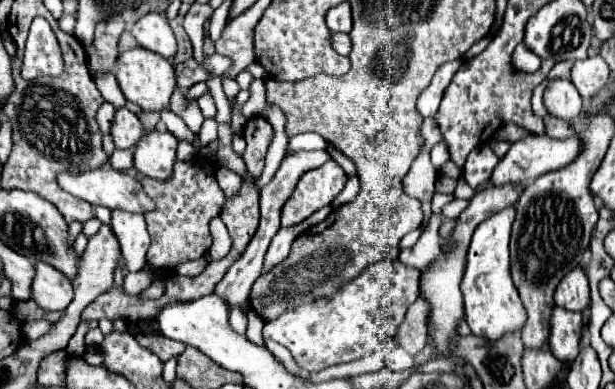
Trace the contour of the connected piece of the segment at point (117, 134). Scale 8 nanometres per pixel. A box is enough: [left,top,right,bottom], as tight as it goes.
[111,108,145,148]

